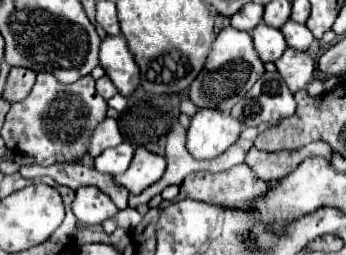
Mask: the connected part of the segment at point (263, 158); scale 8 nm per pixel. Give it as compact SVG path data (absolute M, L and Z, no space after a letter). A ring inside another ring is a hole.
M316 141L296 151L276 151L276 153L268 153L252 147L246 155L246 165L254 171L258 179L272 181L272 179L282 179L284 175L294 171L310 155L322 155L330 159L330 145L324 141Z

